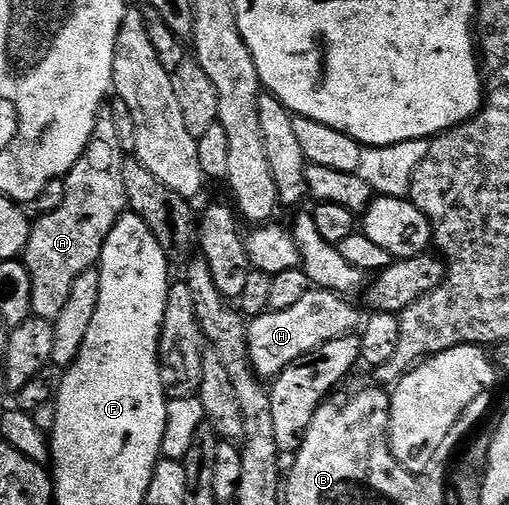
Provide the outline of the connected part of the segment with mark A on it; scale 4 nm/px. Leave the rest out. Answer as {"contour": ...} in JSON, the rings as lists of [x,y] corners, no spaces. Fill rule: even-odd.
{"contour":[[[104,106],[99,110],[99,117],[95,120],[95,129],[91,135],[91,143],[81,154],[78,162],[71,167],[65,177],[67,189],[65,190],[65,202],[52,212],[44,212],[31,225],[27,250],[21,259],[27,265],[29,278],[33,286],[33,302],[31,310],[34,315],[43,320],[54,322],[61,314],[66,300],[69,298],[69,290],[73,290],[73,282],[81,274],[92,271],[98,265],[105,242],[118,222],[120,216],[128,211],[127,195],[125,194],[125,174],[123,173],[123,161],[125,149],[117,138],[117,126],[113,126],[113,114],[110,107]]]}

